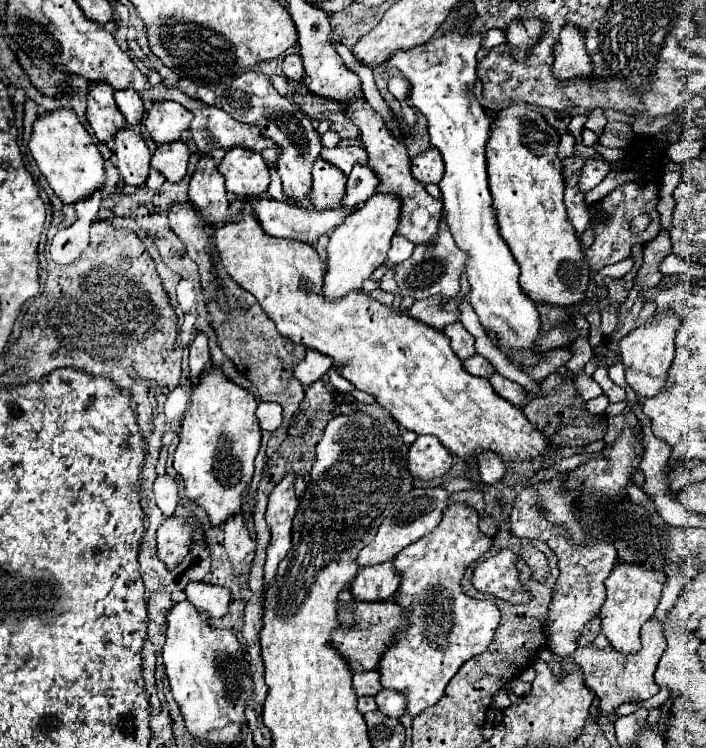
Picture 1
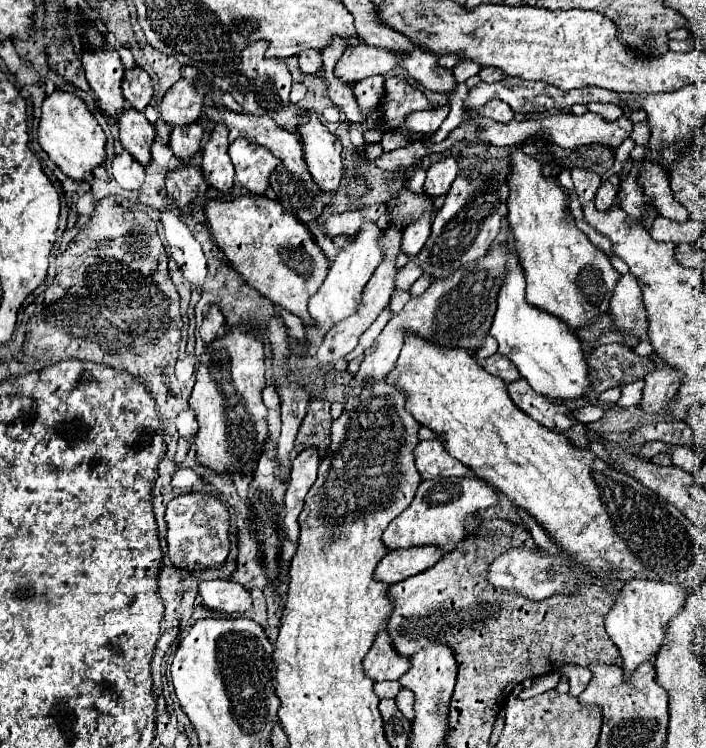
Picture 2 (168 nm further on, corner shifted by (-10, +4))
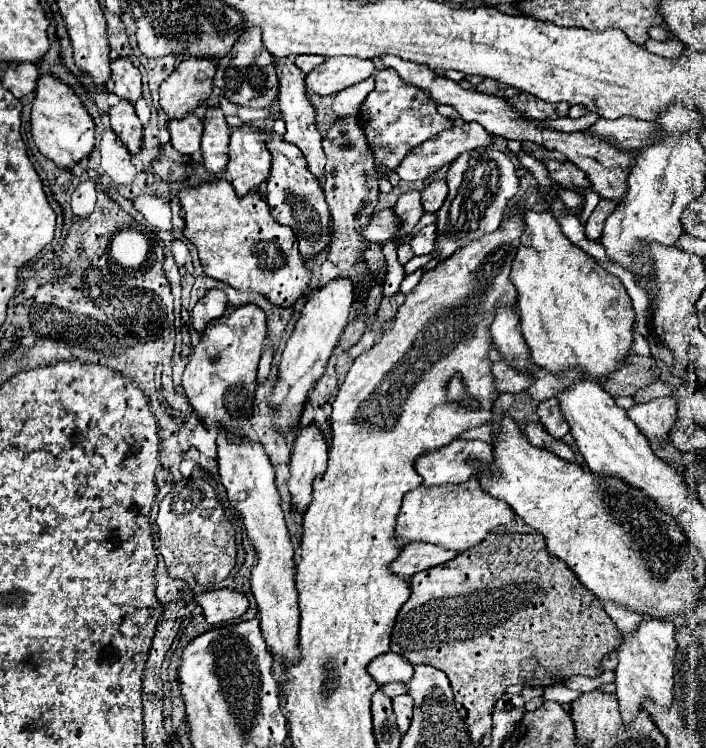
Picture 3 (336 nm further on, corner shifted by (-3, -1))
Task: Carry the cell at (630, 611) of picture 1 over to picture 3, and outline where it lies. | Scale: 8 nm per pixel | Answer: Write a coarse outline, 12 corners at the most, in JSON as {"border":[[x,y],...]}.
{"border":[[644,616],[616,650],[624,722],[672,702],[674,622]]}

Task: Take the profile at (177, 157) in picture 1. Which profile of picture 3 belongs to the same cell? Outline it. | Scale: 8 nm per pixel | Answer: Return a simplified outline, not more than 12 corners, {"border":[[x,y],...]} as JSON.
{"border":[[196,114],[170,120],[170,144],[180,154],[200,150]]}

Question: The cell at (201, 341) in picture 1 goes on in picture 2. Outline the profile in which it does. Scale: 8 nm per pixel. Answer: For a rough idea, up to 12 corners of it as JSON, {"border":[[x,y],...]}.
{"border":[[211,305],[201,323],[201,337],[209,345],[225,325],[219,305]]}

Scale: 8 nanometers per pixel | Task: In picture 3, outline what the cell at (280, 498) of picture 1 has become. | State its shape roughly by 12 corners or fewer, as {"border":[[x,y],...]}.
{"border":[[316,424],[302,428],[290,456],[292,506],[304,512],[328,446]]}

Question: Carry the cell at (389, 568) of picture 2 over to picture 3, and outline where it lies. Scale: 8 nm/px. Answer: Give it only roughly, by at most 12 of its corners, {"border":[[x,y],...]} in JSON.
{"border":[[412,542],[400,550],[390,570],[410,578],[452,560],[456,550]]}

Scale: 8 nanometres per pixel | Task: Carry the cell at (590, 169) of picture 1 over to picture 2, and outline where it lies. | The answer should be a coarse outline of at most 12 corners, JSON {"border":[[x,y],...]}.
{"border":[[617,179],[605,181],[595,197],[599,211],[615,205]]}

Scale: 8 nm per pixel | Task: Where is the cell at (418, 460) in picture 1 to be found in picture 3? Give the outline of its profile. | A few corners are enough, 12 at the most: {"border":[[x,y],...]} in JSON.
{"border":[[452,440],[416,458],[426,486],[460,484],[490,462],[482,440]]}

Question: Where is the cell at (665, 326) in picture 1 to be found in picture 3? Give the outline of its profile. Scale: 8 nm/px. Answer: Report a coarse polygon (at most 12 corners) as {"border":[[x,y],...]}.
{"border":[[654,398],[626,414],[648,440],[666,440],[676,400]]}

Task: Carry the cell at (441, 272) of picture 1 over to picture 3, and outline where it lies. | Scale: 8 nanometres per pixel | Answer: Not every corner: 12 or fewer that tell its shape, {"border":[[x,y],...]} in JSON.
{"border":[[460,154],[436,212],[436,260],[498,230],[512,158]]}

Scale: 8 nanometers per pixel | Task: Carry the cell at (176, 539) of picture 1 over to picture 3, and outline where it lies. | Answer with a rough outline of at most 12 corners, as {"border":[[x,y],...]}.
{"border":[[176,482],[156,516],[172,578],[222,582],[234,526],[212,484]]}

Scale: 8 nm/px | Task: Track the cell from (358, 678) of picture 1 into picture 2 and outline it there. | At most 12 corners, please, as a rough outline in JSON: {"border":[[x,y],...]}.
{"border":[[383,631],[367,653],[365,673],[373,681],[393,681],[409,671]]}

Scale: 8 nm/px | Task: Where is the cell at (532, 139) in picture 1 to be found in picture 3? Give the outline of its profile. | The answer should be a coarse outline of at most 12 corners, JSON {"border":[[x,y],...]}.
{"border":[[522,212],[512,264],[532,362],[600,380],[630,350],[616,276]]}

